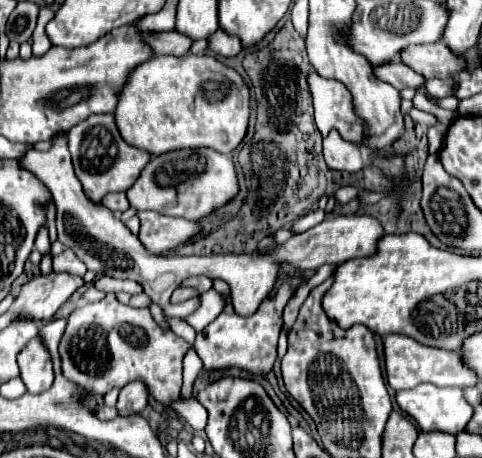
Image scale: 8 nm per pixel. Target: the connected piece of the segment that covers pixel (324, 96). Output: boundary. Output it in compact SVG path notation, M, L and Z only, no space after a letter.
M315 71L309 75L309 87L315 105L315 121L323 137L335 129L345 141L357 143L359 147L365 145L365 121L357 119L353 113L353 99L349 97L349 89L341 85L341 81L323 79Z

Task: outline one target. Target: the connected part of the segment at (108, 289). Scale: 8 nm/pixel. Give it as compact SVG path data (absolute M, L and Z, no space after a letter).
M101 277L95 281L95 287L103 293L121 293L125 291L125 287L141 287L135 281L121 281L121 279L113 279L113 277Z

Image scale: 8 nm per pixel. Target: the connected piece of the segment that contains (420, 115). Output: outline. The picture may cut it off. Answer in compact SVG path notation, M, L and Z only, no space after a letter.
M411 109L411 119L417 121L417 123L421 123L421 125L435 125L435 123L439 123L435 115L419 111L419 109Z

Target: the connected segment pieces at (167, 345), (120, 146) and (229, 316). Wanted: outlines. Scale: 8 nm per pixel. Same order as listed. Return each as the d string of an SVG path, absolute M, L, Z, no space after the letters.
M105 295L101 301L75 309L67 319L67 329L59 345L63 375L79 383L85 391L103 395L111 387L123 387L127 381L141 379L163 405L169 405L181 393L183 355L189 349L191 343L173 331L163 331L147 307L127 307L115 295Z
M113 113L93 115L81 121L73 129L69 129L67 141L69 141L69 151L73 157L75 173L81 179L83 191L91 201L101 201L103 195L113 193L113 191L127 191L137 181L137 177L141 175L141 169L151 159L151 155L145 153L143 149L131 147L123 141L115 125Z
M213 279L213 289L225 297L225 307L215 317L215 321L211 321L201 333L197 333L197 339L193 343L203 365L207 369L241 367L241 369L247 369L247 371L253 371L253 373L271 371L273 363L277 359L277 337L279 337L281 327L283 327L283 319L281 319L283 307L287 305L287 301L293 295L291 283L281 281L277 285L277 289L265 301L261 301L257 313L253 313L249 317L241 317L241 315L235 313L233 305L231 305L231 297L229 297L229 285L225 281Z

